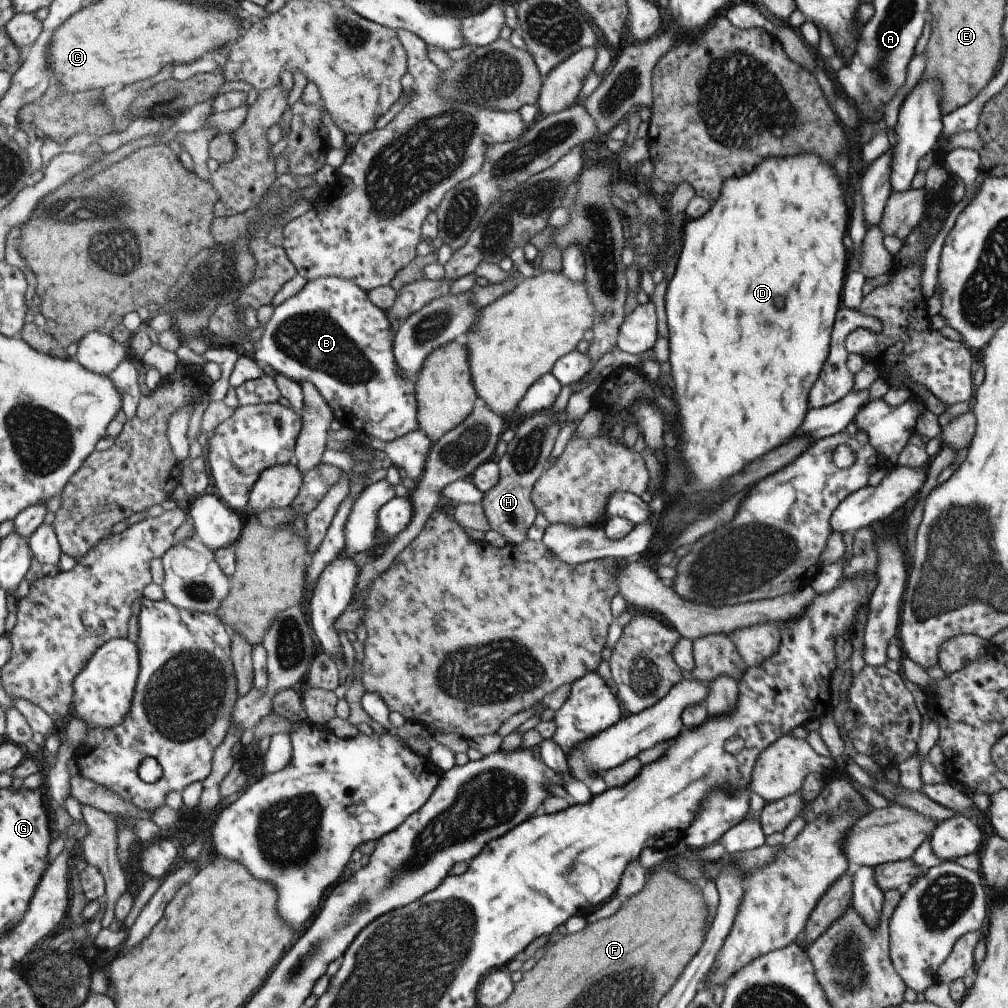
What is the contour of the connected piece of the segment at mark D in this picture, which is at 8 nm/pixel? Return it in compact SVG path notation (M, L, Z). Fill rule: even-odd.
M799 154L793 158L767 158L757 164L749 174L726 178L720 184L720 190L709 209L695 219L687 218L682 225L679 237L681 250L676 259L674 272L665 292L664 310L667 316L665 324L669 328L669 364L675 384L675 398L679 408L679 420L683 428L683 458L691 472L689 486L693 490L717 490L723 480L739 472L745 464L759 458L761 454L773 450L785 438L794 434L801 424L807 406L807 395L825 362L831 336L831 326L835 322L835 312L839 310L839 298L843 276L845 276L845 248L841 244L845 226L847 226L847 208L843 202L843 192L839 178L831 166L821 162L813 154Z

